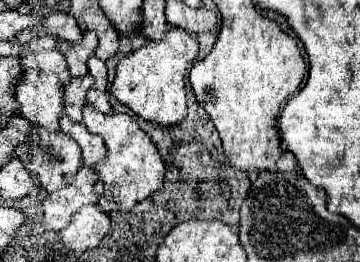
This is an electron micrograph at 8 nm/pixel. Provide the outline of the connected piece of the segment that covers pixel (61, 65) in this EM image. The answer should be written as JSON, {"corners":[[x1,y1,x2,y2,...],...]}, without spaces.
{"corners":[[48,50,48,52,34,52,28,58,24,58,24,66,36,66,44,72,52,72,58,76,62,84,70,80,70,70,66,68,64,54,58,50]]}

